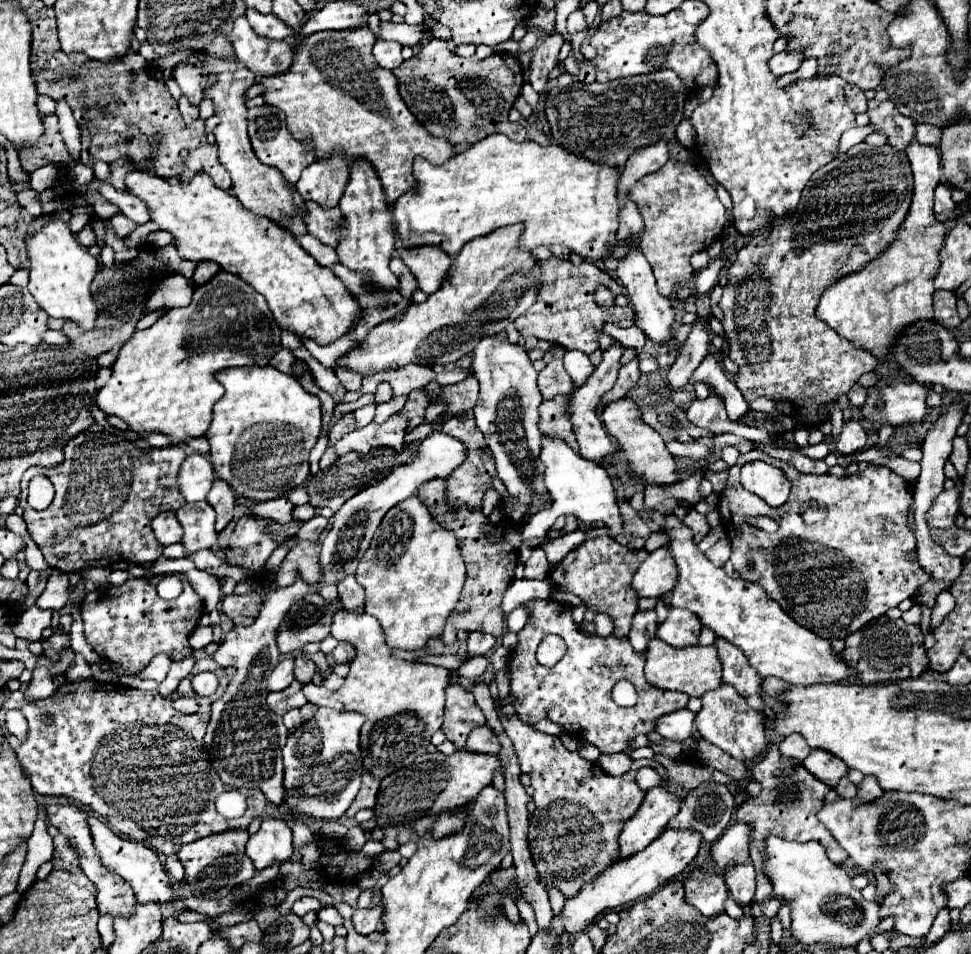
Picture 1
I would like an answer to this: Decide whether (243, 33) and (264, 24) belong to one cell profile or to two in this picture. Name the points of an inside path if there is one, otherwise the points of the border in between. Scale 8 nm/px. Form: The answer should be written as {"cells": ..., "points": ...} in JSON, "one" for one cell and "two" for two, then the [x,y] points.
{"cells":"two","points":[[245,15],[247,17],[247,20],[251,23],[251,26],[258,32],[258,35],[266,36],[270,39],[290,41]]}

